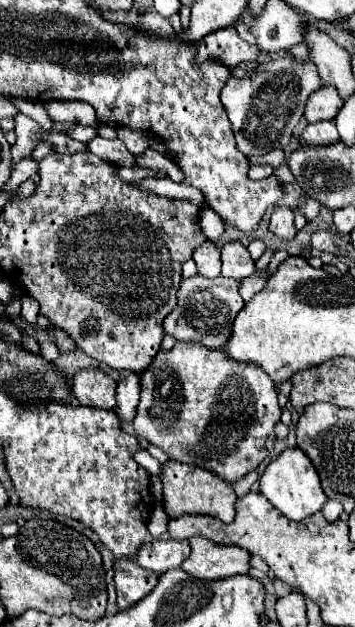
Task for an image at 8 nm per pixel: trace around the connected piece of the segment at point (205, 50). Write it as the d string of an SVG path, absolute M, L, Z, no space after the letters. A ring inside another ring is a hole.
M225 28L219 32L211 32L197 46L197 64L205 60L215 60L225 64L227 68L235 68L241 62L253 62L259 54L257 46L249 46L239 38L235 28Z

